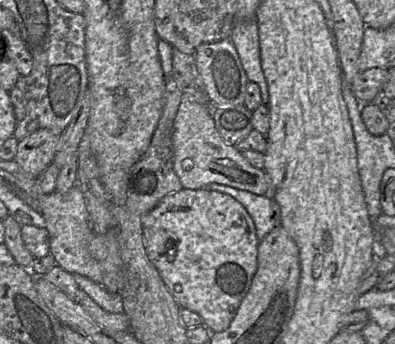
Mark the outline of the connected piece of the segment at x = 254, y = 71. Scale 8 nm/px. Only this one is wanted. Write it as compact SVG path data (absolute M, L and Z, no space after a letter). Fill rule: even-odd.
M255 19L235 21L229 39L235 46L248 79L259 85L261 102L268 104L268 85L261 66L258 27Z

